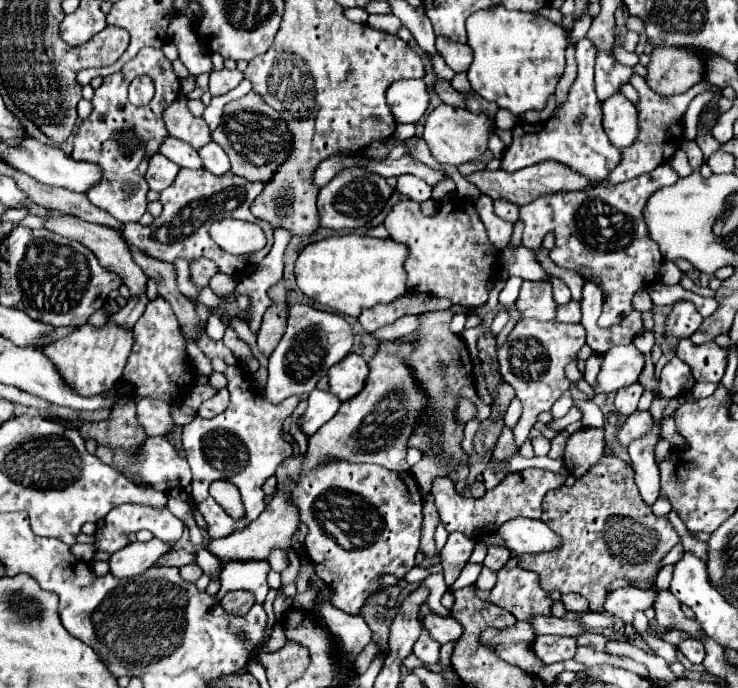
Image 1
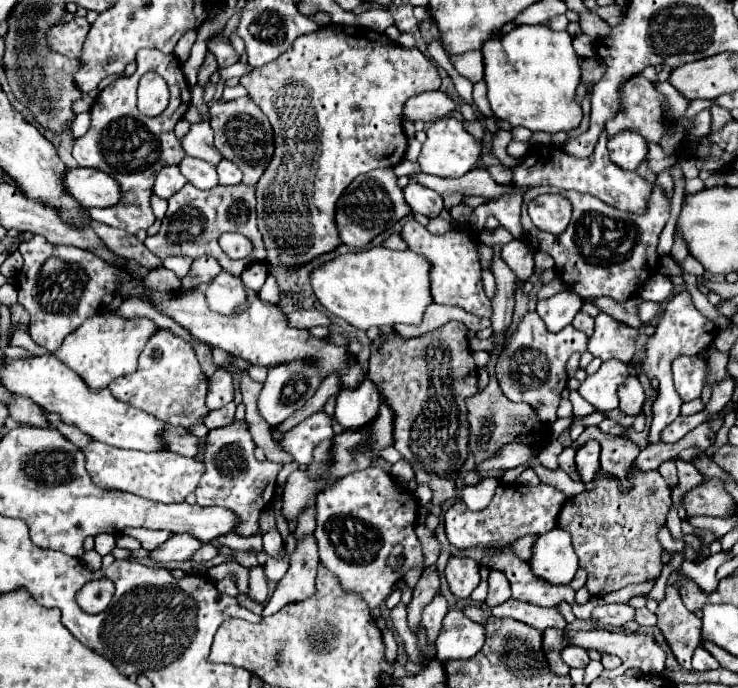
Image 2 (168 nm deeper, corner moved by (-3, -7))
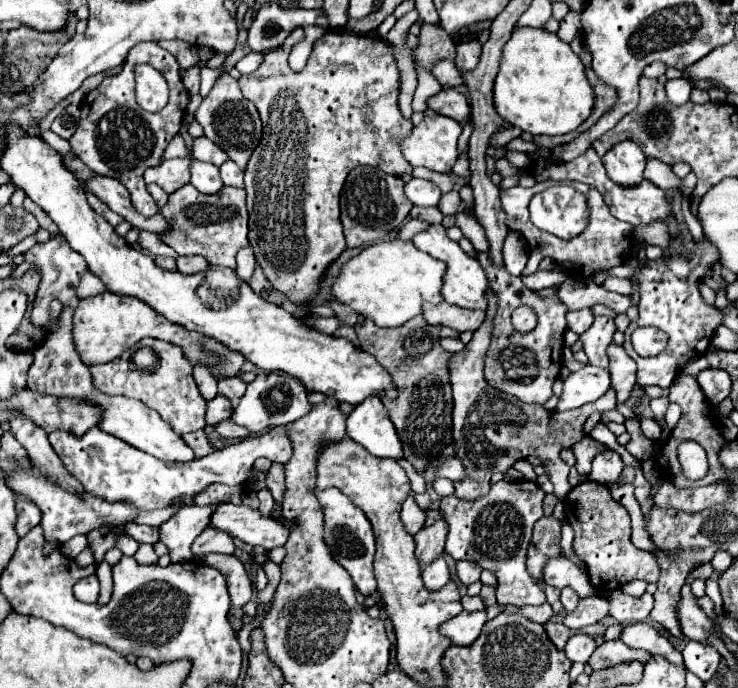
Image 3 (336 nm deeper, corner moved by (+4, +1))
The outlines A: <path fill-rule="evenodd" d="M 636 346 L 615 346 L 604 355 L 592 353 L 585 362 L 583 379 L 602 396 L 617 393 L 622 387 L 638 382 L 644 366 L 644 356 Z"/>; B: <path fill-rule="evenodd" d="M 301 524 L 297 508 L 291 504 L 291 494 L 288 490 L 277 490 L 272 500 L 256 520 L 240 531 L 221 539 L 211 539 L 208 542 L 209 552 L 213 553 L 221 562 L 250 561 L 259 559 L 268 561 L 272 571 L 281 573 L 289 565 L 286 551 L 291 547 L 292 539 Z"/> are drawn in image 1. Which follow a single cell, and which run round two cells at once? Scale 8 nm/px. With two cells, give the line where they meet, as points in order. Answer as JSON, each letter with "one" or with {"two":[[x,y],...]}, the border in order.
{"A":{"two":[[603,355],[595,377],[594,388]]},"B":{"two":[[285,551],[279,546],[275,546],[264,559]]}}

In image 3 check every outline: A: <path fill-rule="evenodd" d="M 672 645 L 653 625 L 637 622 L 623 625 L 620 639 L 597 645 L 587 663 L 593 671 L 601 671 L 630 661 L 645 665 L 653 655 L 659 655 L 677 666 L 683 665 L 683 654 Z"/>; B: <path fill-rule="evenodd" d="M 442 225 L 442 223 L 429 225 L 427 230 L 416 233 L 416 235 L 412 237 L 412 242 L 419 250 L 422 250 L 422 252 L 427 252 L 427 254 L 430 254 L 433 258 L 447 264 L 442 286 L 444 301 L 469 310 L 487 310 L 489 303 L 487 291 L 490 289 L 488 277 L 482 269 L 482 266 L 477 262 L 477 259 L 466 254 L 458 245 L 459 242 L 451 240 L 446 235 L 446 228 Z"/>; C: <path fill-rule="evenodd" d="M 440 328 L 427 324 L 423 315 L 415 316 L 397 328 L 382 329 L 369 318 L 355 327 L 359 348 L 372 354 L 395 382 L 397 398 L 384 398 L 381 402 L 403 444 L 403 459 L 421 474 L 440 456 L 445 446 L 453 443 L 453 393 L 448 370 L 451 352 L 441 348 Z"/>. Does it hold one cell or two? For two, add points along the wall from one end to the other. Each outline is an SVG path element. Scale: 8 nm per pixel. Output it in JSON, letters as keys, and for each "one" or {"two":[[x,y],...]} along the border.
{"A":{"two":[[620,639],[629,647],[645,650],[652,655]]},"B":"one","C":"one"}

